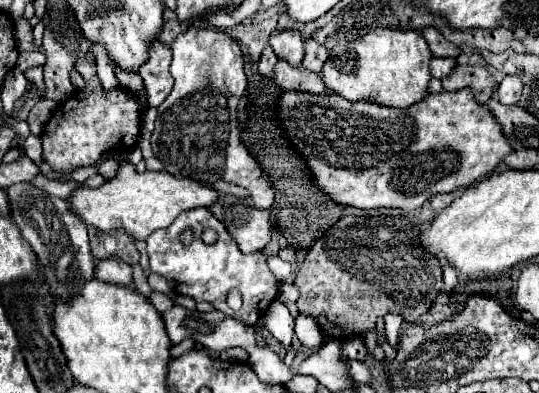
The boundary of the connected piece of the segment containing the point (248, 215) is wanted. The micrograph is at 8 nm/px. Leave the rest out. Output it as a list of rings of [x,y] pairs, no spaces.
[[[220,194],[220,202],[210,212],[226,226],[244,254],[262,252],[272,238],[272,222],[266,210],[258,210],[250,198]]]

